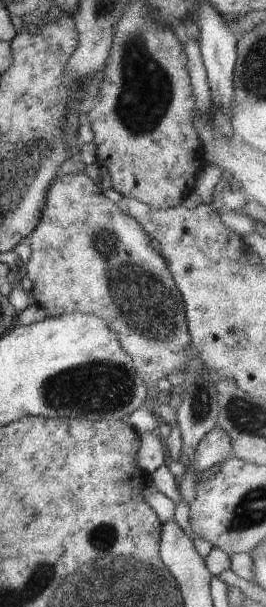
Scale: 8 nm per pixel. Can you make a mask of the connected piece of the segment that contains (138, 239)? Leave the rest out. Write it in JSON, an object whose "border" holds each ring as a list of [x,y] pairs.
{"border":[[[86,172],[79,173],[79,175],[61,175],[51,183],[51,187],[47,191],[47,203],[45,203],[45,209],[43,209],[39,225],[37,225],[37,229],[29,236],[31,256],[29,257],[29,261],[25,263],[25,273],[31,280],[30,291],[33,293],[33,299],[35,299],[36,304],[49,311],[51,316],[63,317],[67,313],[83,313],[83,315],[97,315],[97,317],[101,317],[107,323],[107,327],[117,333],[117,341],[125,349],[125,353],[131,357],[131,361],[133,361],[133,365],[135,365],[141,381],[145,385],[156,387],[159,380],[168,379],[170,376],[174,376],[175,373],[183,373],[187,369],[187,365],[193,359],[193,355],[191,355],[193,343],[187,327],[185,305],[181,293],[179,293],[179,289],[177,289],[177,285],[173,281],[168,263],[155,251],[151,243],[151,237],[145,233],[143,227],[133,217],[127,215],[127,213],[123,213],[117,207],[117,202],[105,197],[93,181],[89,179]]]}

